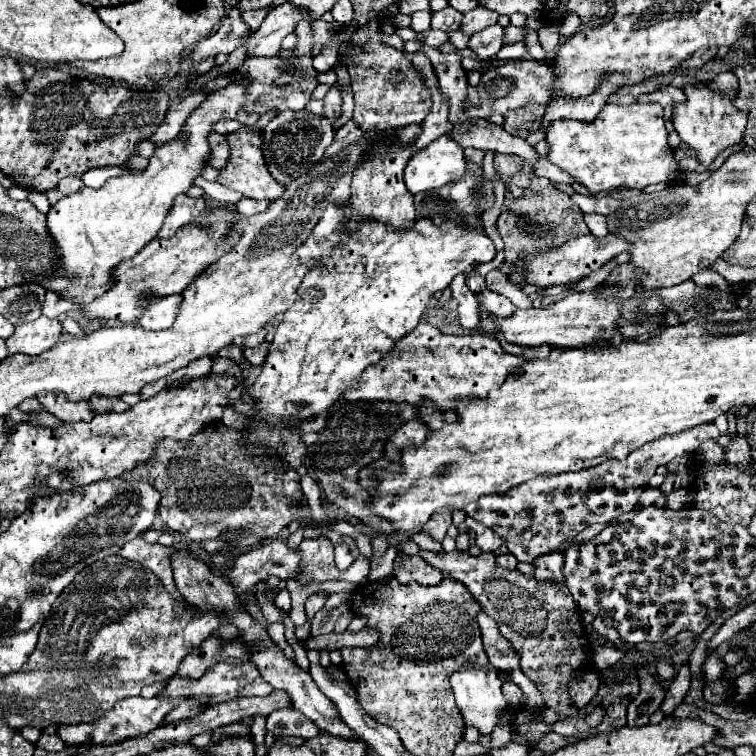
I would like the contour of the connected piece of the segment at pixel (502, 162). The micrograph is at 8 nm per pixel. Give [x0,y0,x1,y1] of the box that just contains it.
[495,153,521,175]

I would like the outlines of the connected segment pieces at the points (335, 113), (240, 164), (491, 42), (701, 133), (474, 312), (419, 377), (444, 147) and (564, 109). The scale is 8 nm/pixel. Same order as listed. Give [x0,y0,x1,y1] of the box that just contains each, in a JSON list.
[[323,87,341,121],[219,129,283,201],[469,25,503,59],[673,83,747,167],[449,275,479,329],[341,321,525,411],[405,137,465,195],[543,75,619,127]]

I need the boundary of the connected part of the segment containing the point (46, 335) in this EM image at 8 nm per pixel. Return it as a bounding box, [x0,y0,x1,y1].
[6,315,61,355]

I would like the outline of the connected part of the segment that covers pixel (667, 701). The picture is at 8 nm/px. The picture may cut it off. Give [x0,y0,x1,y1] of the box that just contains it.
[661,667,691,715]

